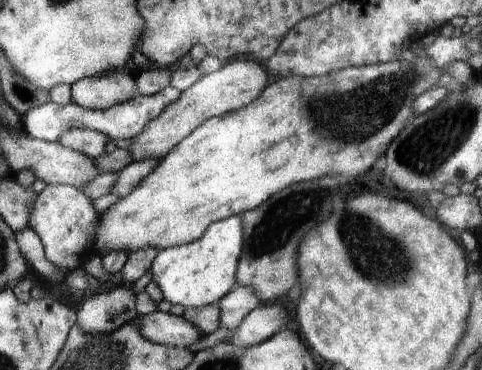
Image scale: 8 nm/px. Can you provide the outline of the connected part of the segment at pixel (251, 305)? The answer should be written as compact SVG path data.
M235 286L216 304L220 310L220 326L225 326L230 331L237 329L244 316L261 304L262 300L250 286Z

